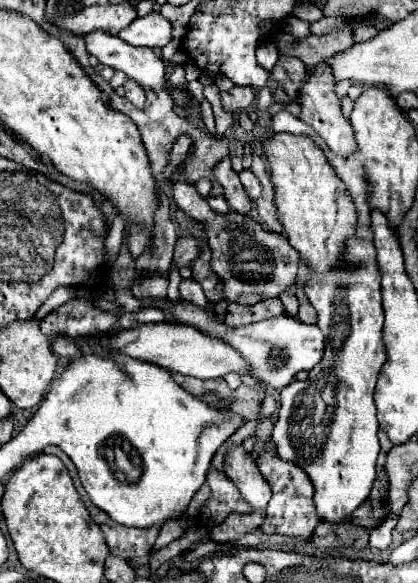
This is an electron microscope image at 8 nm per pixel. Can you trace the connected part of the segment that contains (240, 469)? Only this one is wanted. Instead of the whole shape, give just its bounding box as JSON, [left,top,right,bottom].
[224,446,270,512]

